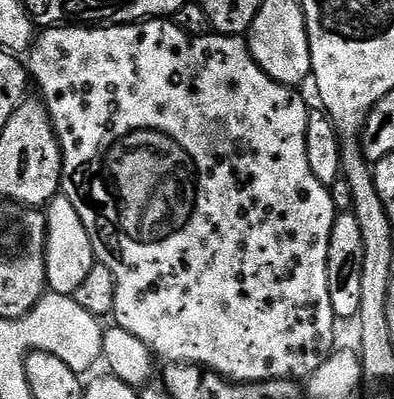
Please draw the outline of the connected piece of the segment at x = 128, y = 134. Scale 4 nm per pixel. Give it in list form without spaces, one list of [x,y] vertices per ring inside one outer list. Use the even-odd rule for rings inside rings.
[[[151,17],[146,21],[136,21],[133,23],[116,23],[114,25],[51,25],[40,30],[37,38],[29,48],[31,63],[29,62],[29,75],[32,80],[39,82],[39,87],[43,90],[41,102],[51,115],[51,126],[55,129],[55,137],[59,140],[59,149],[63,157],[61,168],[61,194],[69,197],[73,201],[73,209],[77,209],[77,217],[81,217],[81,225],[91,238],[91,244],[95,250],[95,258],[98,262],[113,273],[115,282],[115,310],[113,312],[114,326],[125,329],[133,333],[144,345],[151,350],[152,356],[156,360],[164,359],[164,364],[173,363],[194,363],[197,367],[205,367],[216,371],[218,375],[225,379],[237,383],[260,383],[261,381],[273,381],[274,379],[293,379],[296,381],[306,381],[311,374],[325,362],[332,354],[331,346],[335,343],[335,326],[337,320],[333,313],[333,305],[329,301],[329,277],[327,276],[327,258],[329,257],[329,237],[335,224],[337,208],[331,200],[328,188],[317,177],[313,177],[313,169],[309,169],[309,157],[307,156],[307,146],[305,137],[307,136],[307,117],[309,106],[298,94],[298,90],[286,87],[284,83],[273,81],[269,73],[265,73],[253,61],[251,50],[247,48],[247,40],[234,35],[221,35],[218,33],[208,33],[206,35],[185,34],[177,25],[163,17]]]

